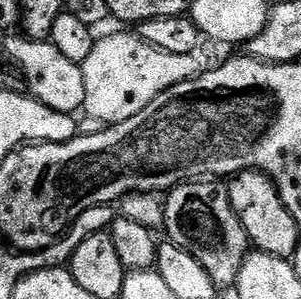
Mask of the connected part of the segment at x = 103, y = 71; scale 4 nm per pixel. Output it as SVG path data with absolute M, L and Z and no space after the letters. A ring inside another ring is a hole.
M114 33L104 38L101 36L80 65L84 73L83 112L104 125L123 123L140 113L149 101L172 85L211 72L224 61L224 51L226 45L222 41L208 38L199 40L198 50L192 54L174 54L164 53L148 45L134 33Z

